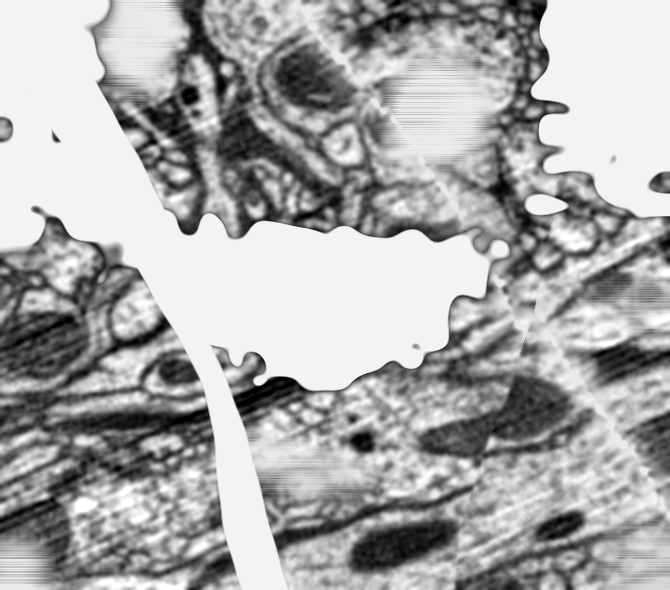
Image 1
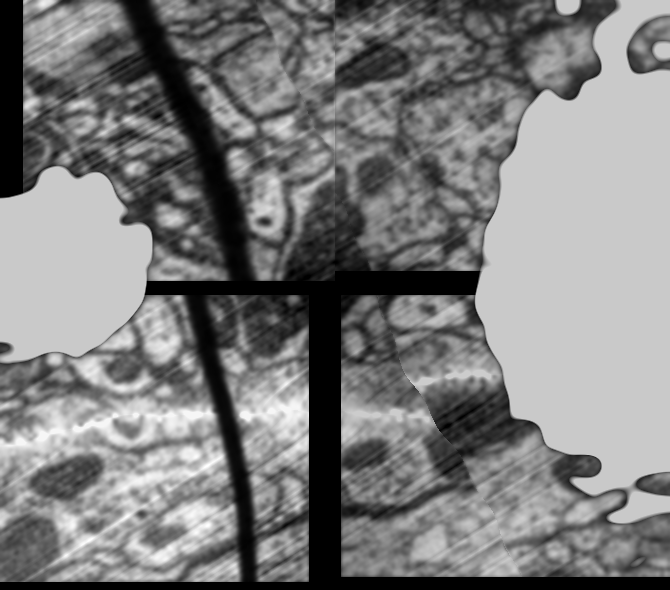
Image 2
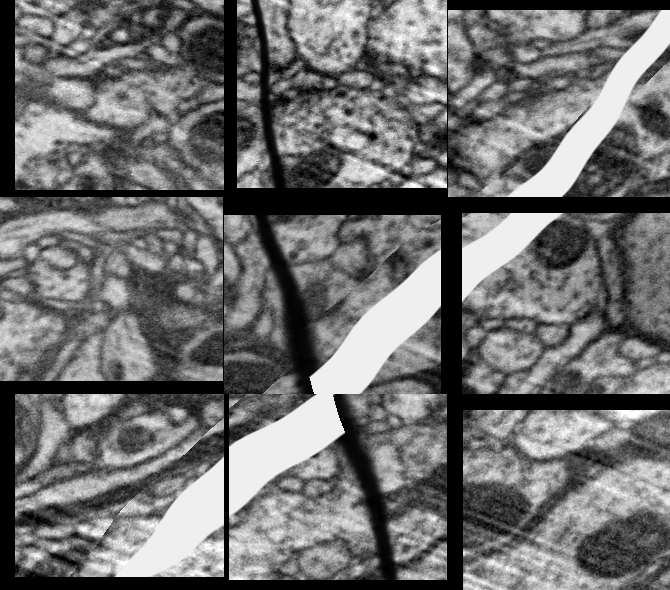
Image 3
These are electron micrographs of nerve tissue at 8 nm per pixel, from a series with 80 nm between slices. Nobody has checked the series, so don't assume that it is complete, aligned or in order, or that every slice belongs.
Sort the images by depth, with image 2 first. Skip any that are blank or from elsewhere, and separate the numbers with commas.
2, 3, 1

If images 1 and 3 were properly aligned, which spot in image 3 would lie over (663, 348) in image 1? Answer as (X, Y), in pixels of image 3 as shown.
(620, 443)

